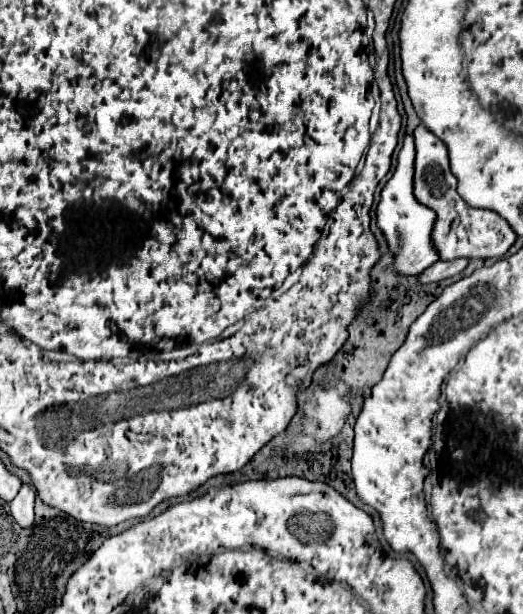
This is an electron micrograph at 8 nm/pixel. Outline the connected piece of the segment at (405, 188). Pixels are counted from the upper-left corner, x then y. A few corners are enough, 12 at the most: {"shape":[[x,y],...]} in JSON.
{"shape":[[405,135],[381,191],[377,225],[397,273],[435,261],[437,215],[413,195],[415,145]]}

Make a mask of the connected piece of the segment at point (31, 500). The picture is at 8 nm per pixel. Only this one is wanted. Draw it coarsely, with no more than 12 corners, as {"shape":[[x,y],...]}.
{"shape":[[23,485],[11,501],[11,515],[21,527],[33,523],[35,489]]}

